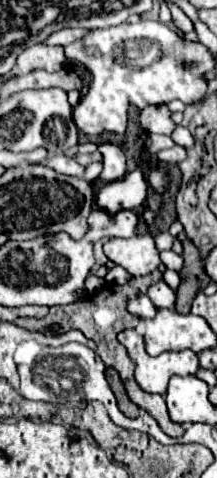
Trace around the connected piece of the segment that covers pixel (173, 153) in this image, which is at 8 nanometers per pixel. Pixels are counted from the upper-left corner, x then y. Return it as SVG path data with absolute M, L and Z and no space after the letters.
M173 146L169 150L161 150L155 154L159 162L165 162L165 164L179 164L181 160L187 158L187 150L183 146Z

